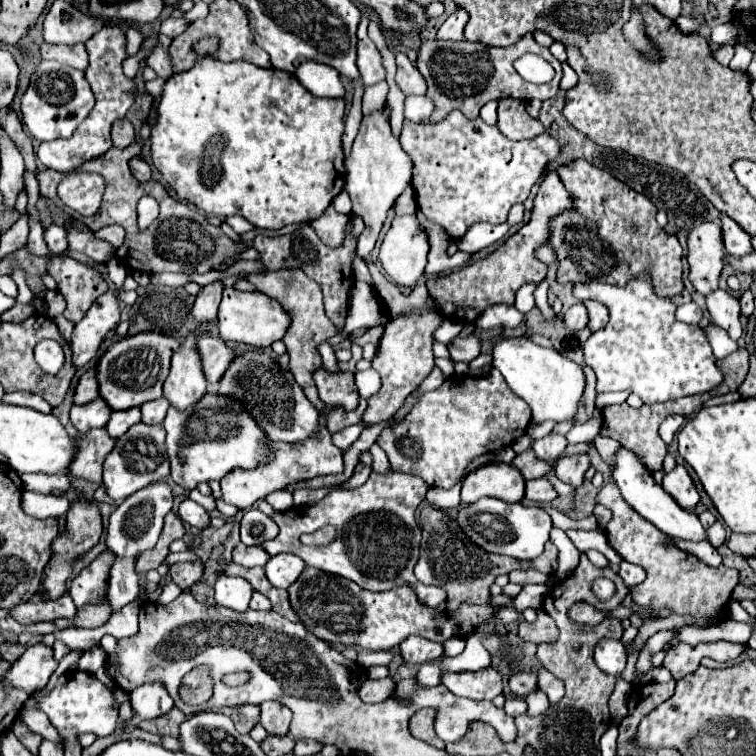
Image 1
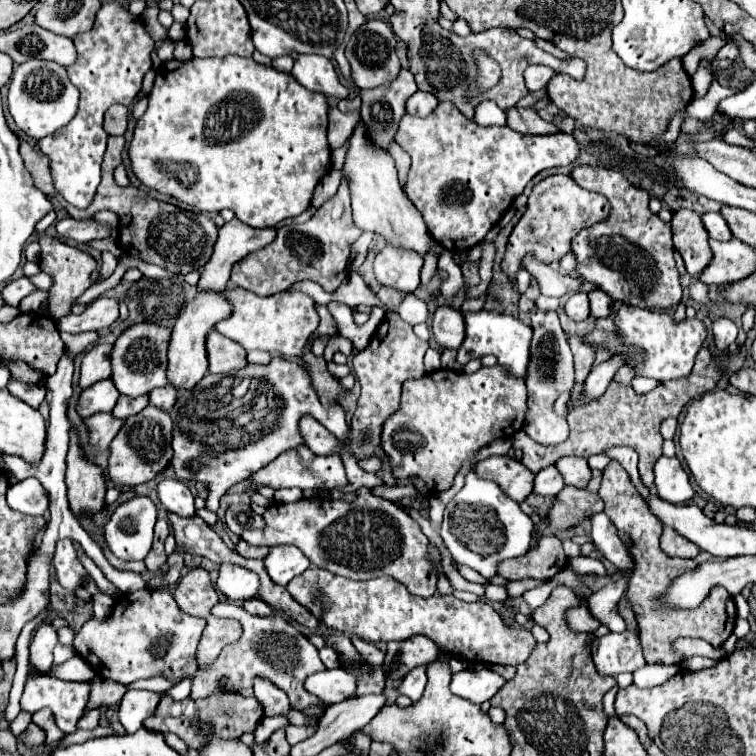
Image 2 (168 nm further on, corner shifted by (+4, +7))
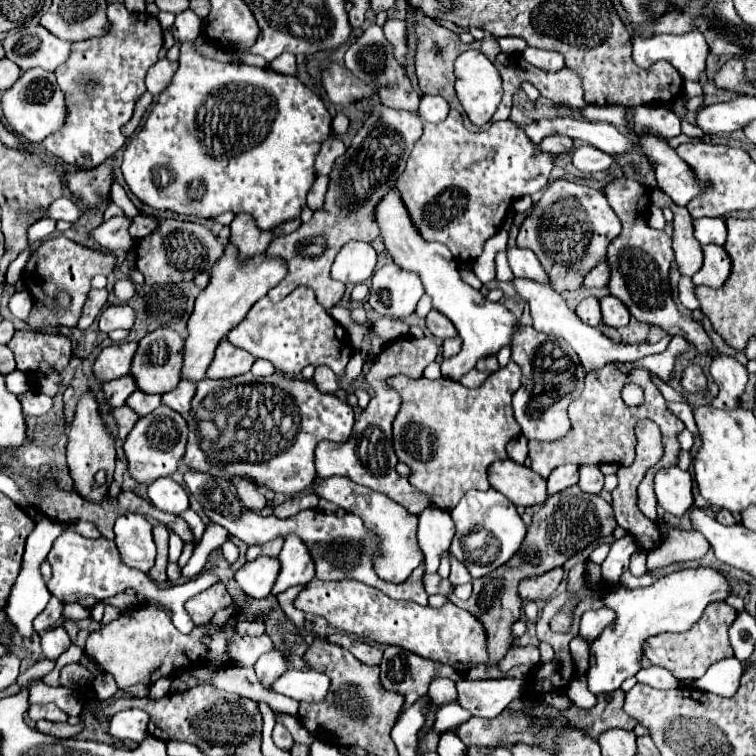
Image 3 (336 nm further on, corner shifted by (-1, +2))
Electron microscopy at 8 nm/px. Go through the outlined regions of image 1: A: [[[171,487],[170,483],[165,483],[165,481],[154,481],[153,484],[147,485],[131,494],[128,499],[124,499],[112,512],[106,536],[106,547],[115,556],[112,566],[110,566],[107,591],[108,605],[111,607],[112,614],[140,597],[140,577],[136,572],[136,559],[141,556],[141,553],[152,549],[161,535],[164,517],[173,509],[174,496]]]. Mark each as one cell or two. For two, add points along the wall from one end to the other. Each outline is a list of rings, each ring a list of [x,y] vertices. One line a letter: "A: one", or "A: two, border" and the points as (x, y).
A: one

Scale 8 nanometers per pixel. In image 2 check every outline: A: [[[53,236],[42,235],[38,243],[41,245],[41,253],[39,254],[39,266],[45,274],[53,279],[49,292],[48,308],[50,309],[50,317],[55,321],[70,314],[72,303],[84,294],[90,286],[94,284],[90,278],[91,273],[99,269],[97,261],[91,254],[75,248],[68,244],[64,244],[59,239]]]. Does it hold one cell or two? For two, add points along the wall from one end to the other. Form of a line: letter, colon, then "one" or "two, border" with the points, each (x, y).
A: one

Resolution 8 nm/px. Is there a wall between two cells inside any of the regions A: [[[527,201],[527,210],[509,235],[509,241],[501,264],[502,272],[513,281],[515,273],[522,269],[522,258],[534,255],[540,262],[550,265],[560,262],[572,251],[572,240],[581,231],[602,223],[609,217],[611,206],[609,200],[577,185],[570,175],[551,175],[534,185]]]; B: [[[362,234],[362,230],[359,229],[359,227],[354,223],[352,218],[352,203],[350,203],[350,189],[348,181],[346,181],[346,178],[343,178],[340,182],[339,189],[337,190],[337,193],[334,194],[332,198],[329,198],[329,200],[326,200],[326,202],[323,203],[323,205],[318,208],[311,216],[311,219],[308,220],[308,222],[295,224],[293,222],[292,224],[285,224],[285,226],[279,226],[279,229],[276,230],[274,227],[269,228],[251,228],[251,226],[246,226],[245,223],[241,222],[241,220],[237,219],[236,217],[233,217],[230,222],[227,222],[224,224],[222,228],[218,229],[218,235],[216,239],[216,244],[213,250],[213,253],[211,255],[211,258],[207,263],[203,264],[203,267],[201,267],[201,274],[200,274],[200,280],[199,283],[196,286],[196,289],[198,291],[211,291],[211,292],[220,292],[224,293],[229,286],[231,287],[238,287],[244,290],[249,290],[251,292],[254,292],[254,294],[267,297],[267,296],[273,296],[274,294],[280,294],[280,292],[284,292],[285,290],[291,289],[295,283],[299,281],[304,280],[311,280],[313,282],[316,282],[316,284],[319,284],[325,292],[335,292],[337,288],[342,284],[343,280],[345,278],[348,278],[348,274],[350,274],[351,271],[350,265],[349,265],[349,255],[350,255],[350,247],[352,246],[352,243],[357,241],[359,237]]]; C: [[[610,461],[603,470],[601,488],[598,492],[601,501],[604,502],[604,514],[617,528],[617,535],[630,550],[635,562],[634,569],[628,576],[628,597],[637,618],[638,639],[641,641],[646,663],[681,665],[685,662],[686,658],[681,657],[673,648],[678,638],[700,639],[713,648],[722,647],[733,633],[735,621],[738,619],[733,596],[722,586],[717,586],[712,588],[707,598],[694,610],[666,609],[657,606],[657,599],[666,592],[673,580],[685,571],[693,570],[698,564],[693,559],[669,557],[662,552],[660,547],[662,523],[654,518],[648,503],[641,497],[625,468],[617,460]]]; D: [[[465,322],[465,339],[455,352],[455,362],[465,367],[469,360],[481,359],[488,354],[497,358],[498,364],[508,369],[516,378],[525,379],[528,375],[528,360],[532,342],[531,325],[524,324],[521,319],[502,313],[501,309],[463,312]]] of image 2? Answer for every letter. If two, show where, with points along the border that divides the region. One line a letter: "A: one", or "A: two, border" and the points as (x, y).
A: one
B: two, border (276, 230), (275, 236), (269, 243), (255, 251), (251, 251), (231, 268), (229, 285)
C: one
D: one

